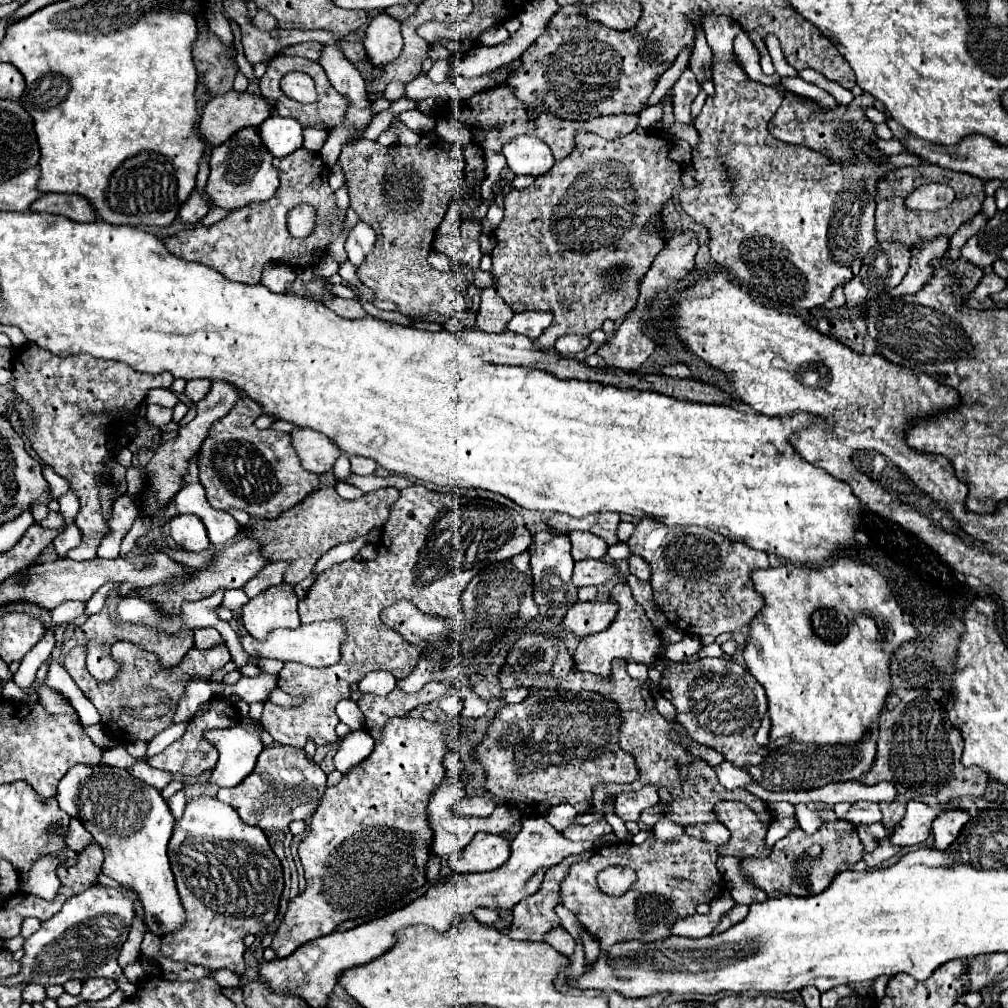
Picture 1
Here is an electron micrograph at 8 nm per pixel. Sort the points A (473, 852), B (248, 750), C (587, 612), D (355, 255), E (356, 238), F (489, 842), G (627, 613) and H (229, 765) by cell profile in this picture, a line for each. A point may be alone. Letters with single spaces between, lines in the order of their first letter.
A F
B H
C
D E
G

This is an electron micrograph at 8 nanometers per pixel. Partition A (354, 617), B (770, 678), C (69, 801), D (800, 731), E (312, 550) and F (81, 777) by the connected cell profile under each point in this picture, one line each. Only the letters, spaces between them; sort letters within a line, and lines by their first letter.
A
B D
C F
E

